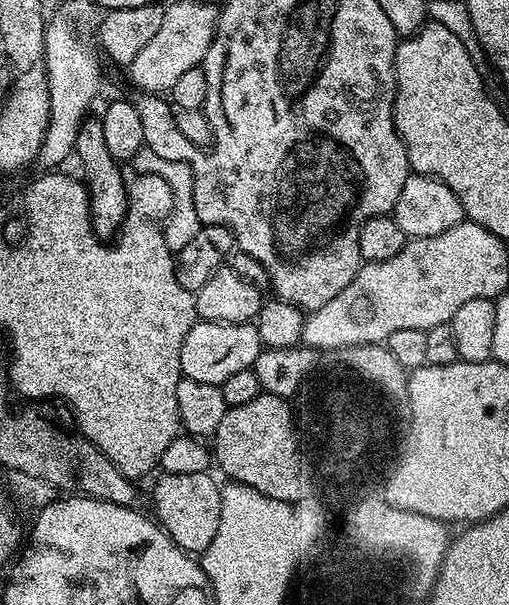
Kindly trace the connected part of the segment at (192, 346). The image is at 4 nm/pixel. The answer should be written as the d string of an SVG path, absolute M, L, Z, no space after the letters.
M198 320L194 322L191 332L187 332L187 340L183 340L181 372L186 378L199 380L199 384L221 386L227 376L252 368L262 349L256 325L247 322L227 324Z

